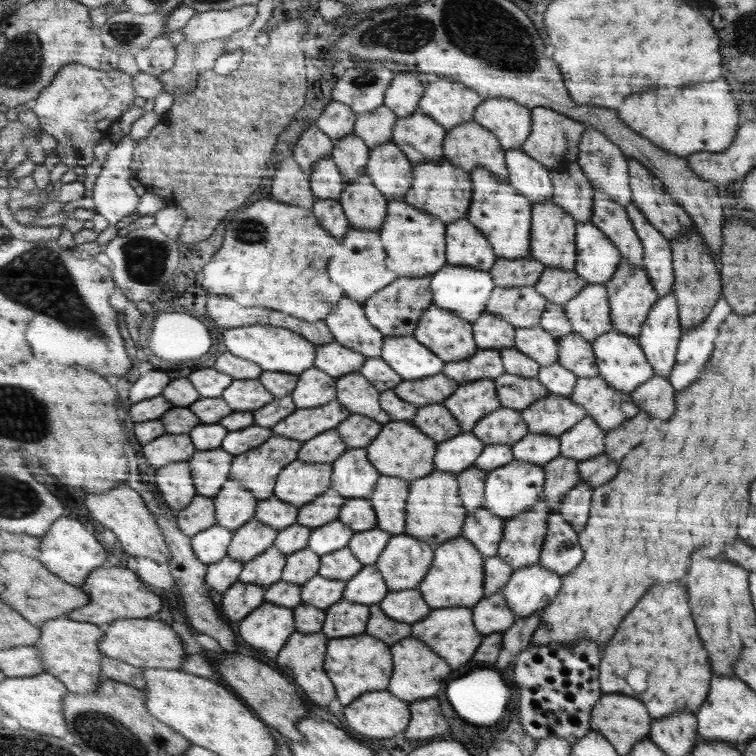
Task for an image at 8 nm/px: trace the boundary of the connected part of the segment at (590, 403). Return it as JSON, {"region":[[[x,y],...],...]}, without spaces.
{"region":[[[602,376],[578,378],[569,398],[578,406],[584,406],[588,415],[605,432],[617,429],[640,412],[631,394],[610,386]]]}

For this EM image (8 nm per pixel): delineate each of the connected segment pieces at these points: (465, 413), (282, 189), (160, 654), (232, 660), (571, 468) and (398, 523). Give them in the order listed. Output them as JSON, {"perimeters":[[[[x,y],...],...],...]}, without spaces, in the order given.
{"perimeters":[[[[490,378],[460,384],[456,392],[442,403],[457,416],[465,432],[471,432],[481,418],[501,408],[496,382]]],[[[293,158],[282,161],[271,181],[271,192],[274,200],[290,202],[296,206],[312,208],[316,196],[313,194],[309,175],[301,169],[301,165]]],[[[125,620],[115,621],[103,627],[105,636],[102,637],[100,648],[106,656],[120,659],[139,668],[159,668],[176,670],[185,664],[186,654],[182,650],[182,642],[176,632],[156,620]]],[[[238,651],[225,652],[224,656],[215,663],[214,668],[220,672],[222,678],[232,686],[238,696],[248,706],[252,706],[267,723],[270,723],[270,726],[279,735],[290,741],[306,741],[301,730],[296,730],[296,720],[298,720],[298,716],[306,716],[306,710],[302,706],[302,700],[300,700],[296,688],[286,680],[285,675],[278,674],[270,666],[262,664],[262,661],[254,660]]],[[[560,456],[554,458],[548,465],[544,465],[543,469],[545,472],[543,502],[548,504],[550,512],[556,512],[568,492],[571,492],[580,482],[578,462]]],[[[381,475],[374,494],[368,498],[377,517],[377,527],[389,531],[390,534],[399,535],[404,532],[404,512],[408,488],[398,477]]]]}

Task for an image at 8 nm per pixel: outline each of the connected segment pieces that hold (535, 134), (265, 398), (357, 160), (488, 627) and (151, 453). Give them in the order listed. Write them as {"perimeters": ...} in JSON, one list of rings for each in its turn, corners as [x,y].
{"perimeters":[[[[534,107],[532,115],[533,130],[520,150],[549,170],[559,168],[566,162],[577,162],[580,154],[581,136],[588,126],[576,119],[558,114],[558,111],[552,110],[550,107]]],[[[258,378],[234,382],[234,386],[230,386],[230,390],[222,394],[222,398],[234,410],[258,410],[274,400],[274,396],[268,390],[264,390]]],[[[354,133],[336,142],[331,160],[335,162],[345,181],[356,180],[365,174],[371,150]]],[[[502,592],[493,594],[471,607],[473,610],[473,622],[477,624],[477,630],[482,634],[494,634],[494,632],[506,632],[514,625],[516,616],[508,606]]],[[[166,433],[140,448],[142,449],[142,456],[146,457],[147,461],[156,468],[172,465],[174,462],[188,461],[197,451],[189,433]]]]}

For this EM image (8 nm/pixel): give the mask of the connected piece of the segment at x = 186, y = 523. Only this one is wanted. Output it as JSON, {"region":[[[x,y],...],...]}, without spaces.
{"region":[[[197,495],[177,514],[178,526],[181,526],[182,533],[191,538],[217,524],[216,502],[213,498]]]}

